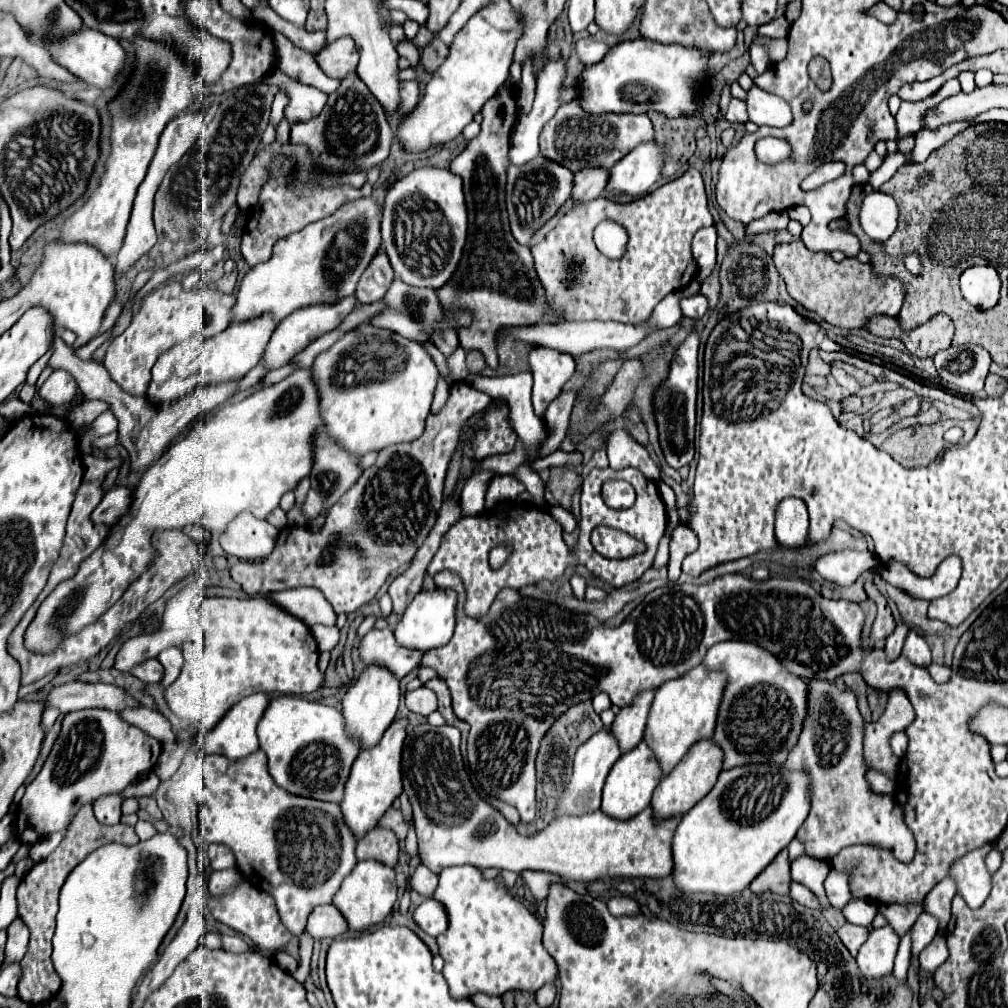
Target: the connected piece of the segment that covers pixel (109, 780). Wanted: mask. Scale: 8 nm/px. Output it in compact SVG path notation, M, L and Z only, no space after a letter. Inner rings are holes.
M82 709L64 715L60 735L44 761L38 777L26 787L18 805L14 835L32 845L42 835L64 831L84 803L110 793L122 793L126 785L152 769L162 743L106 709Z

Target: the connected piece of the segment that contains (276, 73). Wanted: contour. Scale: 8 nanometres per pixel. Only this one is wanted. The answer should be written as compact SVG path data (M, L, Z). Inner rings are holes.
M274 69L266 77L266 81L276 83L280 89L286 91L286 95L290 99L288 107L286 107L286 119L290 125L294 125L296 121L308 121L314 115L318 115L320 109L324 107L324 101L328 99L326 93L318 93L318 89L300 85L298 81L284 77L284 73L280 73L280 69Z

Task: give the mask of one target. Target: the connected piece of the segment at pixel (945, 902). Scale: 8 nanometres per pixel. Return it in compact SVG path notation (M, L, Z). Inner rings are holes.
M946 877L924 899L926 911L940 921L940 933L944 933L944 929L946 929L946 925L950 921L950 903L952 903L952 897L956 893L958 891L956 891L954 879L952 877Z

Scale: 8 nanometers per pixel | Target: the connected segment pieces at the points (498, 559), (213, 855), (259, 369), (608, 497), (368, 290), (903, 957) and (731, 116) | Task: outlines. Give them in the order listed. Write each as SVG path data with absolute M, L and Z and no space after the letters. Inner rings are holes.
M498 545L490 551L490 567L502 567L504 563L506 563L506 559L510 557L510 553L512 551L512 547L508 545Z
M208 845L208 859L212 869L236 867L236 857L226 845Z
M259 362L238 383L238 391L245 391L257 384L267 374L265 366Z
M607 481L601 490L605 503L614 509L628 509L636 500L634 492L632 485L626 481Z
M380 249L380 253L374 257L372 265L360 277L360 283L358 283L358 289L356 289L358 301L360 303L372 303L372 301L382 299L386 295L392 279L394 279L392 265L388 265L388 257Z
M910 931L906 935L900 937L900 945L898 945L898 953L896 953L896 961L894 961L894 977L898 977L900 981L906 981L906 971L908 971L908 963L910 963Z
M732 99L726 115L724 115L730 123L746 123L748 121L748 113L746 113L746 103L740 99Z

